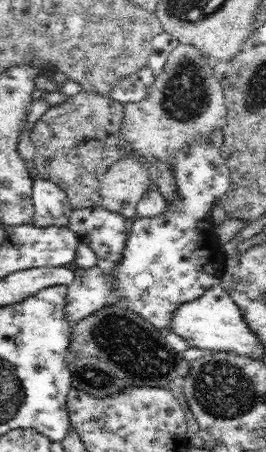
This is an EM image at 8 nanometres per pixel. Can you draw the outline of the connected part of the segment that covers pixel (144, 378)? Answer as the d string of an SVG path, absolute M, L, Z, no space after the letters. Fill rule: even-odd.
M107 305L80 320L70 331L70 347L66 364L72 377L72 388L94 398L105 398L127 390L129 386L167 387L167 364L183 364L181 356L167 344L165 336L149 321L131 309Z

